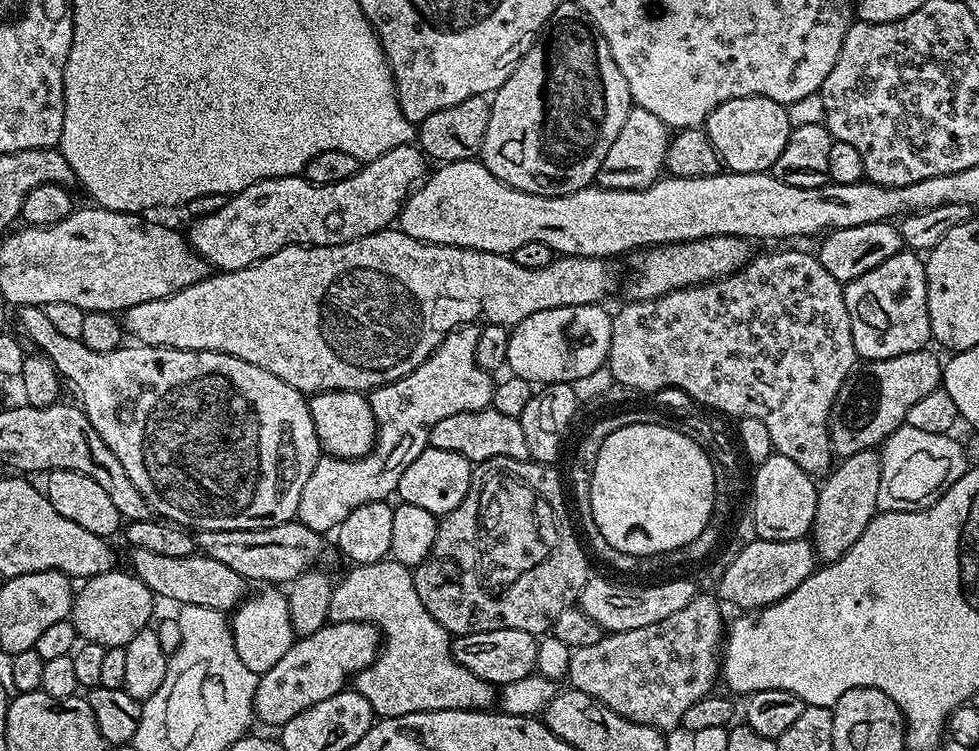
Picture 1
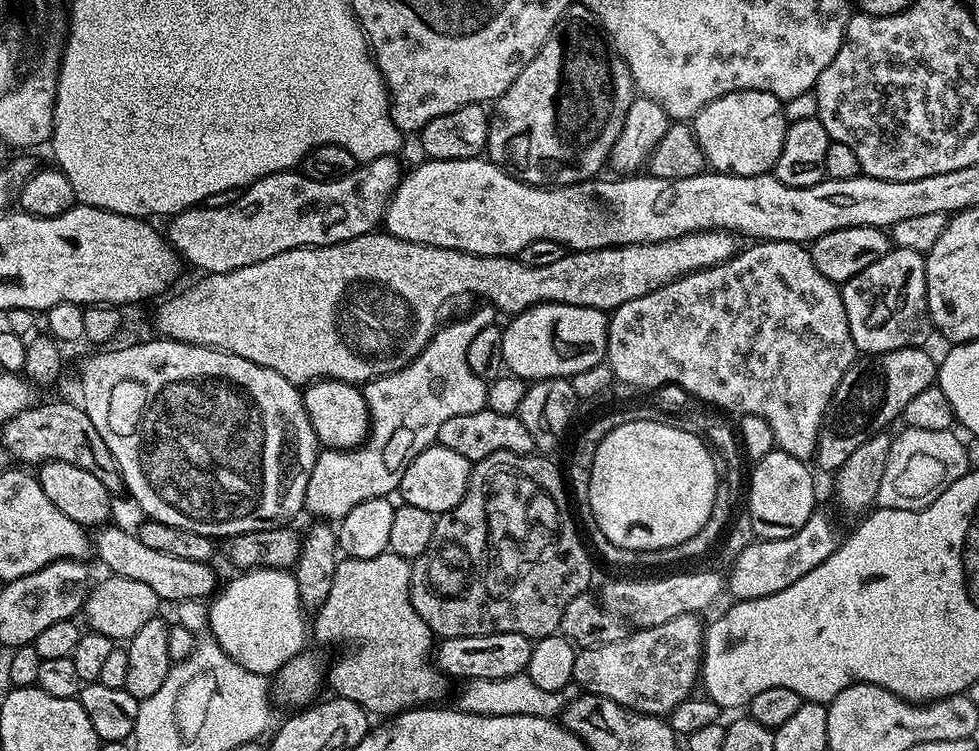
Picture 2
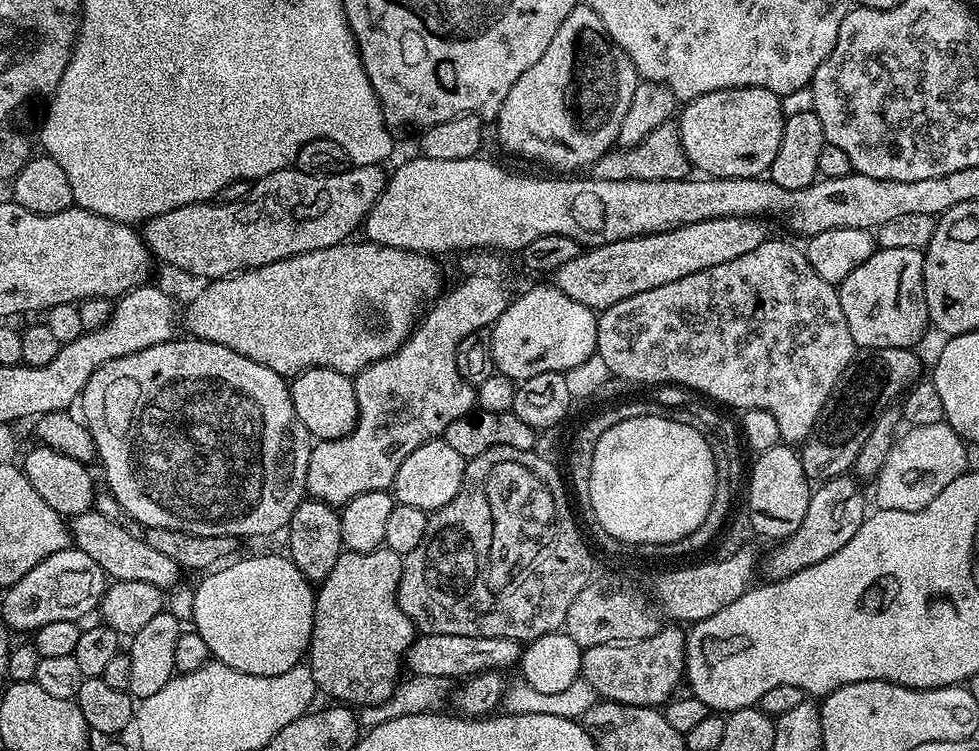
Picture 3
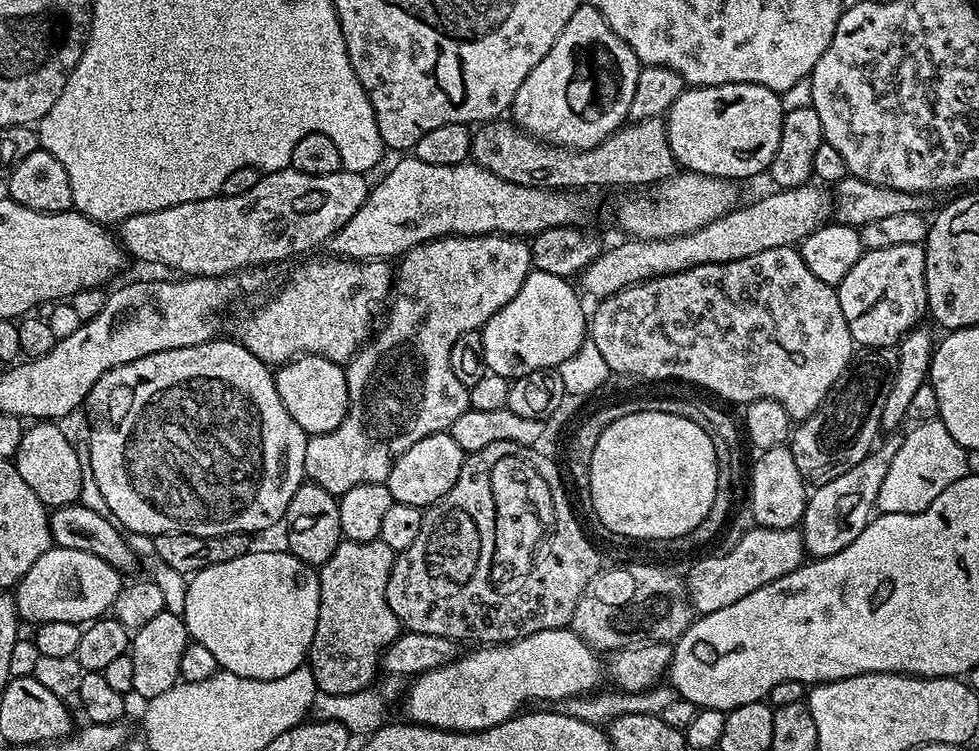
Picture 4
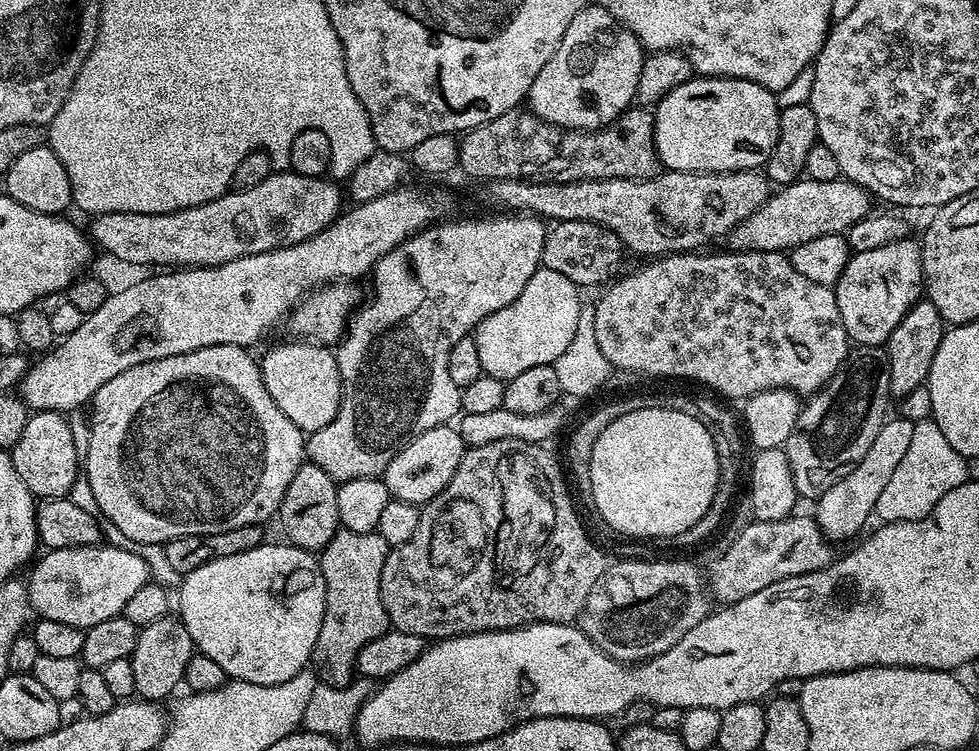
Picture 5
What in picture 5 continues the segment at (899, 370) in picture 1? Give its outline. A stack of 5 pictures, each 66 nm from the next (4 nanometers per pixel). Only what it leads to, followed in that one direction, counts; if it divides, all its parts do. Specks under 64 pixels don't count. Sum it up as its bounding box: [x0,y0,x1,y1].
[784,346,891,498]

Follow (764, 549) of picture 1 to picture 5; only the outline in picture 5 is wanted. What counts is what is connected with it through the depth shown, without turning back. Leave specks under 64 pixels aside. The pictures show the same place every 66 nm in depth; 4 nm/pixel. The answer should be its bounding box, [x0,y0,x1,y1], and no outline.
[814,418,912,541]

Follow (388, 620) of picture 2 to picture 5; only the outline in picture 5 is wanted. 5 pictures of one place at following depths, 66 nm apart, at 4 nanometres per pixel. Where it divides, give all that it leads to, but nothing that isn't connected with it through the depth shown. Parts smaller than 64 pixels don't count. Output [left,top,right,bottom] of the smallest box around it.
[311,528,389,687]

